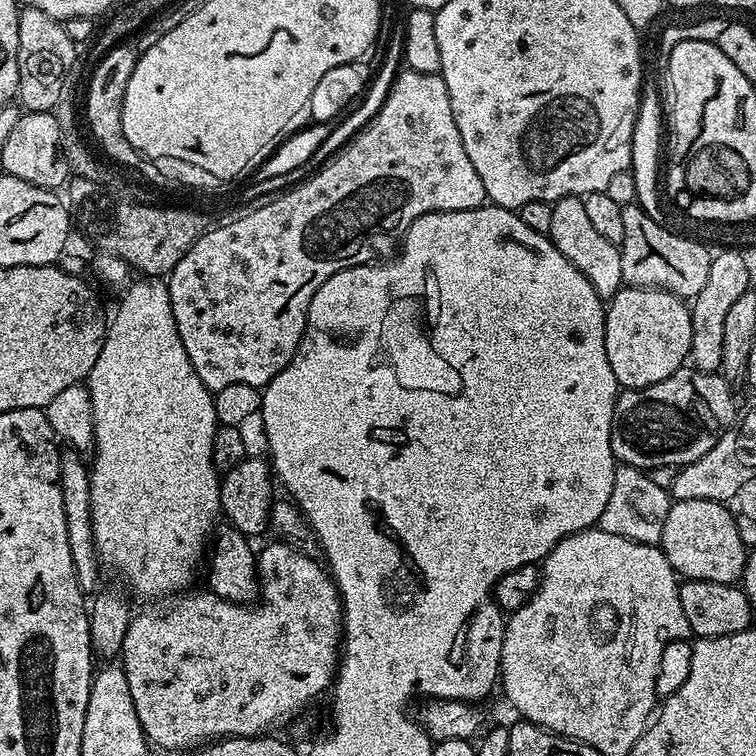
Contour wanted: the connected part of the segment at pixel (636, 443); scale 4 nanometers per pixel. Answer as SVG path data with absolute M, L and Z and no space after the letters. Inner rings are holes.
M691 366L680 368L674 374L670 374L670 378L662 378L662 382L654 382L654 386L621 391L616 398L612 419L612 453L621 465L645 470L689 464L702 458L702 454L714 447L718 438L738 419L738 404L736 408L732 392L733 385L728 384L720 374L699 372Z

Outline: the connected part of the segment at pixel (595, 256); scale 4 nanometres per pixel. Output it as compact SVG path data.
M564 196L552 204L552 209L554 215L550 221L550 230L546 234L548 239L552 241L554 247L562 250L562 254L566 254L570 262L574 262L574 266L578 266L578 270L582 270L582 274L586 274L590 286L594 286L601 300L605 302L611 300L624 284L620 246L598 234L597 228L591 224L590 217L586 214L586 206L581 197Z

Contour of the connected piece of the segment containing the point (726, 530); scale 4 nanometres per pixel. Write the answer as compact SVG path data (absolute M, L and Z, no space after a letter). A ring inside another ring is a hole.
M677 500L666 514L666 526L662 526L659 548L664 551L677 577L702 582L736 584L744 575L748 552L742 538L738 538L738 526L733 509L718 500Z

